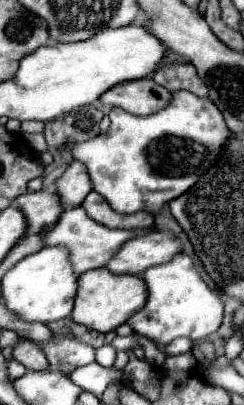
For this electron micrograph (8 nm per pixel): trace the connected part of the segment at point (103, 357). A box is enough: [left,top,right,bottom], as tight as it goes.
[95,344,115,366]

